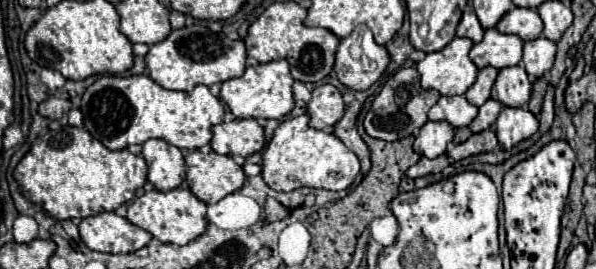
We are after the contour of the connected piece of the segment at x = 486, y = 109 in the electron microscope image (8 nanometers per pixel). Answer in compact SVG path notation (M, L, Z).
M488 98L488 102L484 102L484 106L480 106L478 116L470 124L470 130L472 132L482 132L486 128L492 128L492 124L496 122L500 110L502 110L502 104L496 102L496 98Z

